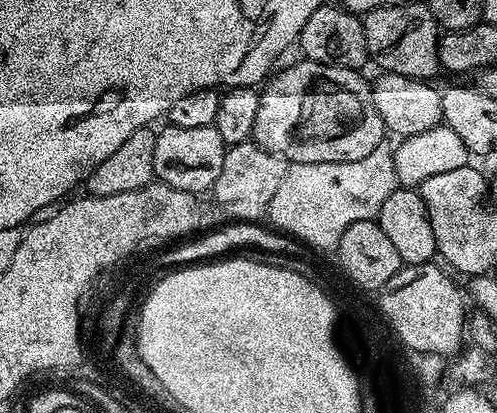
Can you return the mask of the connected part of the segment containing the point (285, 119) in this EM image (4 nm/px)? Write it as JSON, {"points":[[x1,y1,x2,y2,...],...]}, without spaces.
{"points":[[305,60,297,61,284,67,282,71,279,69,261,87,252,141,260,148,286,159,287,163,324,164,364,160,368,152,376,152,376,148,383,145,385,138,382,137,387,137,388,131,372,100,371,83,365,82,361,78,363,75,356,70]]}

